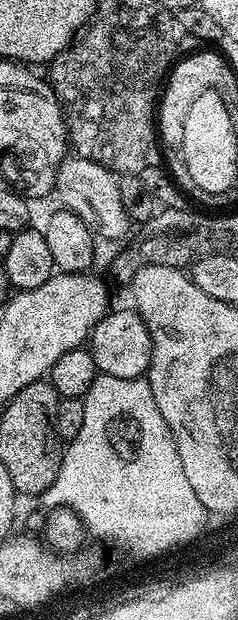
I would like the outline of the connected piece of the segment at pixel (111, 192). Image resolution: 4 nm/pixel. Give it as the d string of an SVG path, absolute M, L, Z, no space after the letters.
M77 155L65 158L56 175L54 192L55 195L60 195L60 200L64 203L61 205L67 211L78 214L78 218L82 218L82 222L86 222L97 237L105 236L108 240L116 240L119 236L129 235L130 221L126 208L122 206L122 198L118 195L118 176L109 168L103 168L98 162L84 160Z

